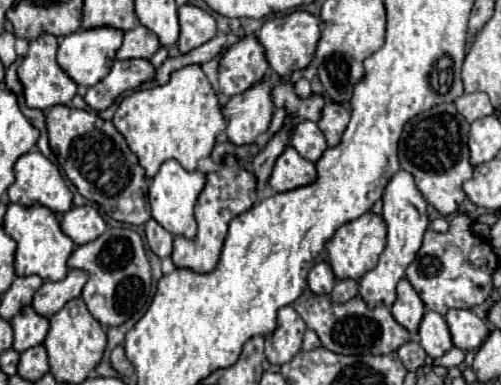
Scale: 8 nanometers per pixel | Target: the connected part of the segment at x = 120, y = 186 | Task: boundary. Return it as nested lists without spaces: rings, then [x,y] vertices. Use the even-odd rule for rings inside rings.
[[[53,106],[47,114],[49,146],[65,170],[67,178],[77,186],[79,194],[91,202],[97,202],[107,216],[125,224],[145,224],[151,218],[147,188],[149,182],[139,168],[135,154],[127,148],[123,136],[111,122],[105,122],[105,148],[103,148],[103,120],[95,112],[77,110],[69,106]],[[75,142],[77,142],[77,168],[75,168]],[[71,144],[71,152],[69,152]]]

